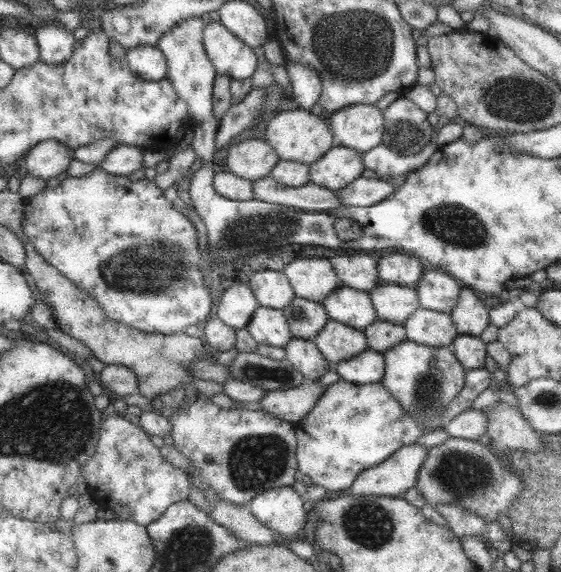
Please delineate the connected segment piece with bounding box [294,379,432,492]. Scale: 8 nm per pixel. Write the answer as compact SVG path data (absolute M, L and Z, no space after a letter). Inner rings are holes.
M343 379L325 387L311 410L294 424L296 435L296 470L311 479L313 484L326 491L335 492L350 488L353 479L363 470L383 462L402 446L413 444L416 439L432 431L426 424L417 424L389 395L380 382L356 384Z

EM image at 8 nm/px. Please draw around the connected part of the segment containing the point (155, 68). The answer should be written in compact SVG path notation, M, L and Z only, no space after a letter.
M139 45L130 48L124 58L131 72L145 80L158 81L166 75L167 61L156 46Z

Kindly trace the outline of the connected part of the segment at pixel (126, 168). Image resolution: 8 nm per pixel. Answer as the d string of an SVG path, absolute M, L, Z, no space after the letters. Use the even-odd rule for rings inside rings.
M115 145L103 156L99 169L113 176L127 177L143 168L144 151L141 147Z

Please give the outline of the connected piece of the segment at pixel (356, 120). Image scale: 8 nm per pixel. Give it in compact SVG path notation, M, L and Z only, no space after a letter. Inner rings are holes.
M355 104L333 111L328 128L333 146L343 146L362 155L382 143L382 123L380 105Z

